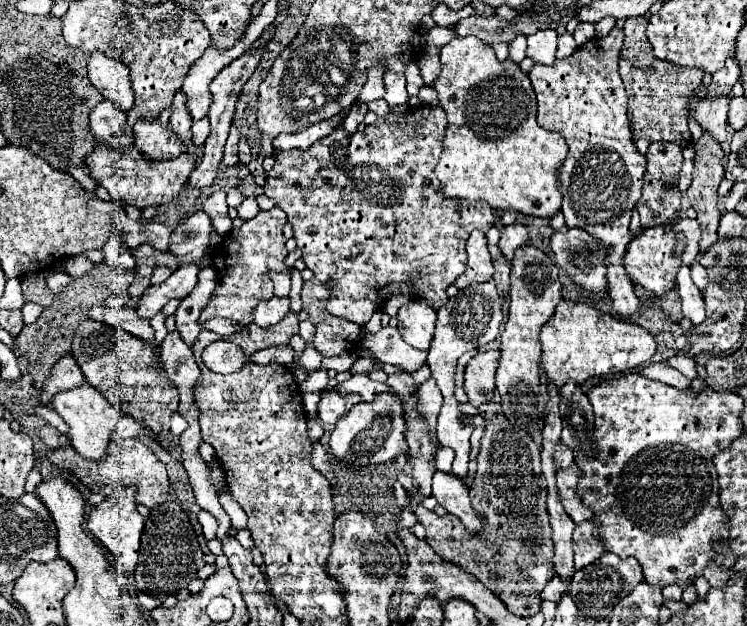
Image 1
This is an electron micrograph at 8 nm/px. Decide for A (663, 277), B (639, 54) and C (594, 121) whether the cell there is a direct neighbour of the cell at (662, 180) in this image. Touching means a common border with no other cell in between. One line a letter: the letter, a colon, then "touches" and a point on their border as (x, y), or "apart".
A: touches (655, 226)
B: touches (666, 141)
C: touches (642, 180)

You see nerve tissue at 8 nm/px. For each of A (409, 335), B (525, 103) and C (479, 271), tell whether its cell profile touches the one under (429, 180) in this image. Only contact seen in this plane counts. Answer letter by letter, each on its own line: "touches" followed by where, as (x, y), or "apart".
A: touches (425, 302)
B: touches (441, 181)
C: touches (467, 253)

